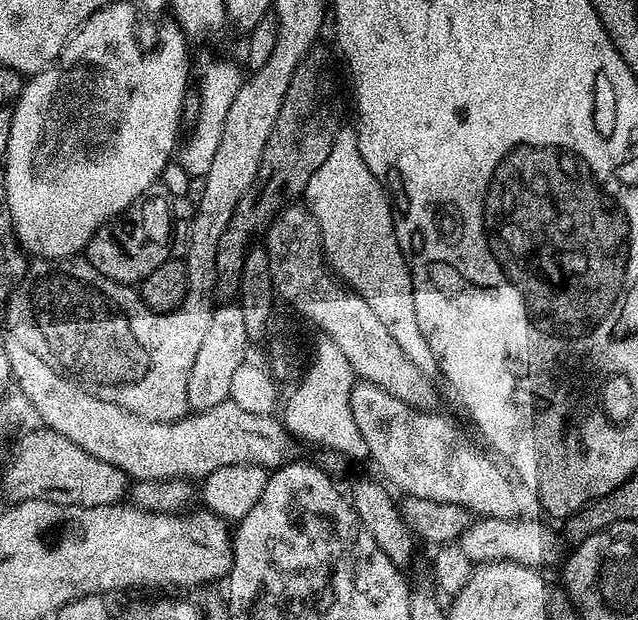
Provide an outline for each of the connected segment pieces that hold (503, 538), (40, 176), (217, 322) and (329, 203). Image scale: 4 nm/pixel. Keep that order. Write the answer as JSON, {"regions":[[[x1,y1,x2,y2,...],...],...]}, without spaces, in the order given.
{"regions":[[[489,516,475,519,459,539,466,558,470,558,473,565,489,564,494,560,509,560,537,570,549,570,548,568,554,567,556,563,557,567,562,560,561,537,559,535,556,537,540,520,520,519,503,520]],[[110,2,105,8,99,8,85,24,81,24,79,28,73,32,72,36,68,39,67,44,60,51,60,58,55,64,43,68,41,72,29,75,27,77,24,89,21,90,20,96,16,100,16,103,11,105,12,109,12,121,10,122,10,146,6,146,6,154,2,157,2,164,4,164,4,184,2,184,2,191,6,194,6,202,8,204,8,213,12,219,12,226,16,234,16,239,25,253,31,254,36,258,43,258,46,260,63,260,65,258,75,257,77,254,83,253,88,247,88,239,96,233,96,230,102,225,109,223,113,218,120,215,121,212,125,212,132,203,142,195,143,192,149,191,157,183,156,180,164,172,164,167,168,164,168,159,173,159,174,153,178,148,178,136,176,140,176,130,180,126,180,116,184,112,184,97,189,95,190,88,188,88,188,44,190,45,189,37,185,36,183,30,180,29,179,24,175,22,169,22,164,24,160,28,160,41,156,44,156,49,153,52,143,52,140,49,140,44,136,41,136,15,138,15,138,9,135,3,128,2,128,4,116,4,116,2]],[[221,303,213,311,210,326,194,358,194,366,190,366,188,407,192,412,205,412,218,406,223,400,229,399,233,373,238,366,242,366,249,359,248,347,250,347,250,341,246,334,246,326,242,322,239,303]],[[344,126,336,133,330,146,330,158,326,158,326,162,314,170,314,178,310,178,306,207,320,227,324,255,333,273,353,292,366,298,390,338,402,346,402,354,406,354,422,374,435,377,438,369,434,350,430,350,430,342,426,342,422,330,418,330,418,318,414,315,412,275,398,246,394,209,380,180,374,178,370,166,362,162,355,127]]]}

